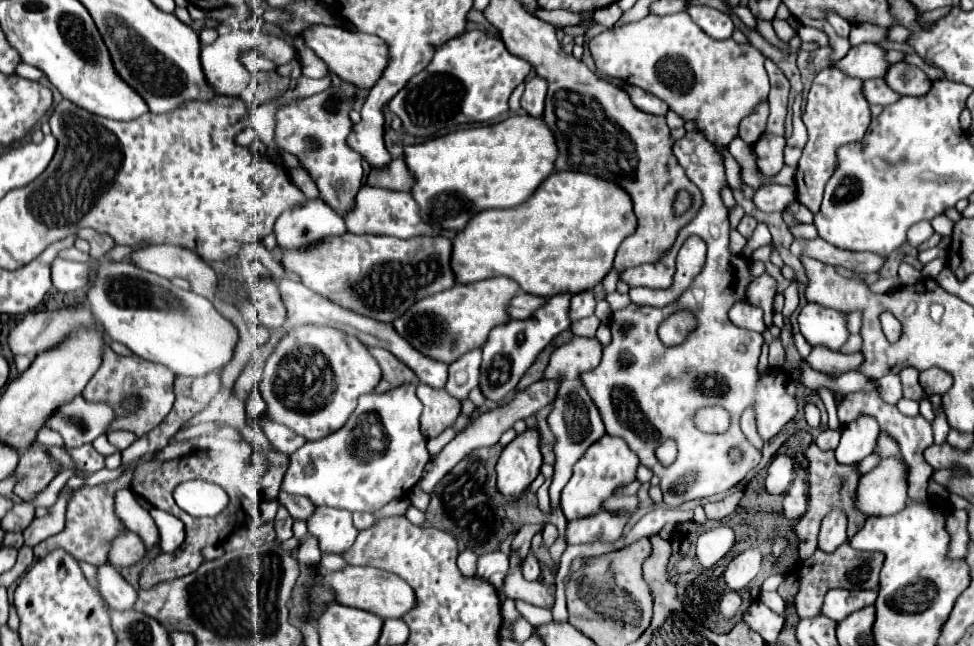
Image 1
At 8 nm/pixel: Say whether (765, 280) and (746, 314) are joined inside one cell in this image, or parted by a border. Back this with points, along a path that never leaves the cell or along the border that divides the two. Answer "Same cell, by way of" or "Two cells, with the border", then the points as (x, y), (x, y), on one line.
Two cells, with the border (745, 302), (748, 302), (750, 305), (752, 305), (752, 307), (762, 308), (763, 320), (767, 328)

